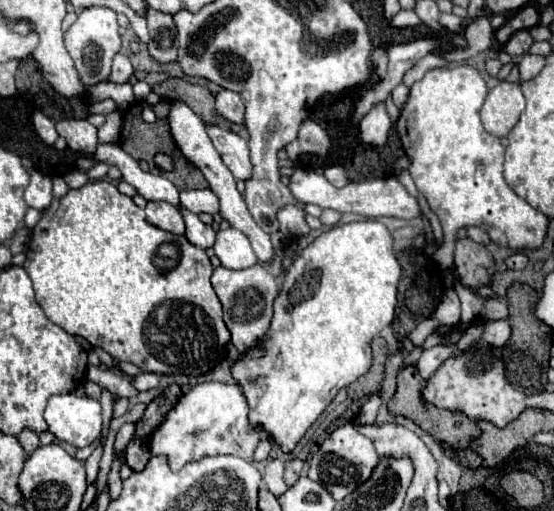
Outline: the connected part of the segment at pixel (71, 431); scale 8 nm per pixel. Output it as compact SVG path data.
M74 393L52 395L46 407L48 431L60 441L76 447L88 447L100 437L102 431L102 407L94 397L78 397Z

